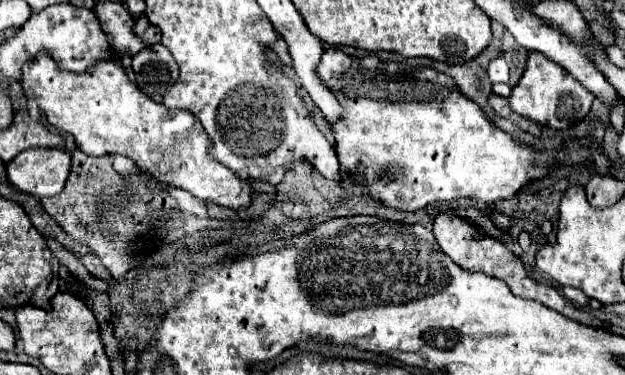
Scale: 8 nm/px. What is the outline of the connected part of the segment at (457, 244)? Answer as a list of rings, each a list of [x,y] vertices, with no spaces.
[[[439,214],[435,218],[435,224],[433,224],[433,234],[437,238],[437,244],[441,246],[441,250],[455,262],[459,264],[461,268],[465,270],[471,270],[471,272],[483,272],[487,276],[493,276],[493,278],[499,278],[499,280],[505,280],[507,286],[511,288],[511,292],[515,296],[521,296],[521,298],[529,298],[529,300],[537,300],[541,304],[545,304],[547,308],[553,308],[557,312],[561,312],[563,316],[567,318],[573,318],[577,322],[583,322],[583,324],[589,324],[589,326],[603,326],[601,320],[593,318],[591,314],[583,312],[583,310],[577,310],[573,304],[569,304],[553,286],[549,284],[541,284],[537,280],[531,280],[521,264],[521,260],[511,252],[507,250],[505,246],[501,246],[497,240],[491,240],[487,236],[483,236],[475,226],[471,226],[469,222],[457,218],[457,216],[449,216],[449,214]]]

